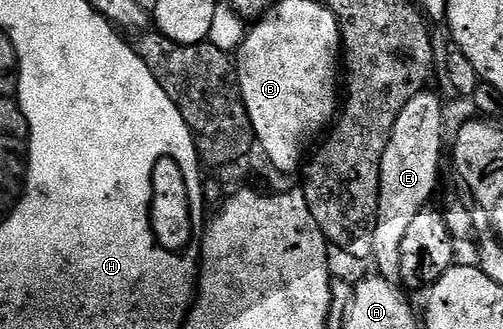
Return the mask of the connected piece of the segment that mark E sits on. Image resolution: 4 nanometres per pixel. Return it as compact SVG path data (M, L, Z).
M427 89L414 95L414 98L410 99L410 102L403 107L398 119L395 120L394 131L391 132L390 141L386 145L386 151L383 152L382 163L380 164L378 219L375 221L374 251L371 258L373 263L376 263L377 274L395 285L401 282L402 240L415 216L427 208L431 202L429 199L438 183L442 159L444 109L439 97L432 92L433 90Z

